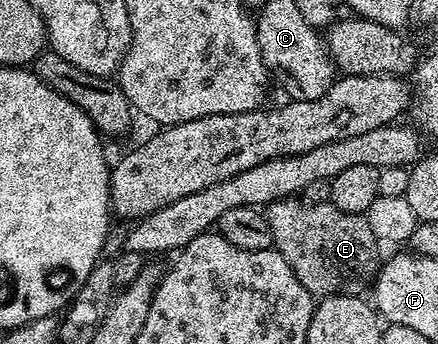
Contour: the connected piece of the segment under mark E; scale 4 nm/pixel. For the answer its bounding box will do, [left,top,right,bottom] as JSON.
[265,198,381,298]

